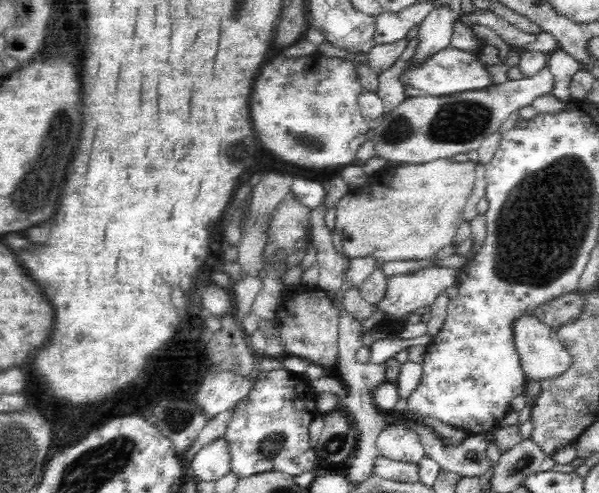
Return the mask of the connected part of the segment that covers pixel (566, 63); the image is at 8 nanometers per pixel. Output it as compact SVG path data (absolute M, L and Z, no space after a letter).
M557 48L547 54L547 66L555 76L555 87L552 94L559 101L567 103L570 100L569 84L575 72L581 69L581 64L563 49Z

